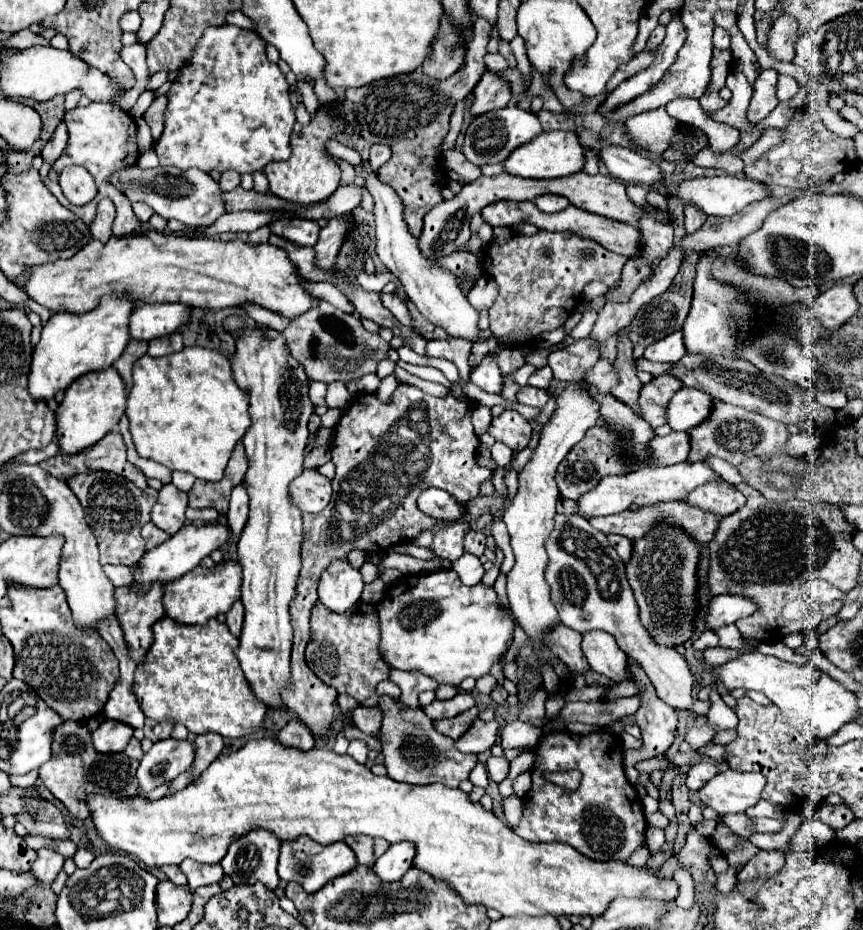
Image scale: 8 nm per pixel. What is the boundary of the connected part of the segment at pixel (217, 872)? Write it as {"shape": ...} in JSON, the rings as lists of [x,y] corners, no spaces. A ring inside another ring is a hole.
{"shape":[[[185,859],[181,865],[181,871],[185,873],[187,881],[189,881],[189,889],[195,891],[201,885],[209,885],[209,883],[219,883],[223,877],[223,869],[221,865],[199,865],[191,859]]]}

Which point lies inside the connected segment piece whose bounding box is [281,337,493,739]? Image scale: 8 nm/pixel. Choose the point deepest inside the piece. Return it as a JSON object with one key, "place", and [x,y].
{"place":[386,454]}

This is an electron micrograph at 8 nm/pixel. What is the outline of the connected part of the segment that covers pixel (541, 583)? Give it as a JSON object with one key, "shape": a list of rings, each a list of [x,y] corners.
{"shape":[[[599,359],[597,365],[585,373],[585,377],[577,385],[569,385],[563,395],[557,401],[557,409],[553,411],[549,423],[545,425],[539,445],[533,451],[531,461],[525,465],[525,469],[519,473],[519,489],[513,497],[511,505],[507,507],[503,521],[511,535],[511,547],[515,553],[515,567],[507,575],[507,595],[511,611],[529,637],[529,647],[537,659],[545,659],[547,651],[547,637],[549,633],[561,625],[561,619],[557,619],[557,609],[549,595],[549,585],[545,581],[545,563],[549,559],[545,551],[545,541],[549,539],[549,533],[553,531],[553,519],[557,515],[557,497],[559,489],[555,483],[555,471],[561,459],[571,451],[571,447],[581,441],[585,431],[597,423],[597,409],[599,405],[593,401],[593,397],[587,393],[587,385],[595,385],[601,393],[609,393],[611,387],[617,383],[617,375],[613,371],[613,365],[605,359]]]}

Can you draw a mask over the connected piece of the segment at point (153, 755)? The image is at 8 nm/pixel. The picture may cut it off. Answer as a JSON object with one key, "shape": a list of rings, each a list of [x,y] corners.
{"shape":[[[179,739],[157,741],[141,759],[137,769],[137,779],[143,791],[151,791],[165,781],[175,779],[193,763],[193,745]]]}

